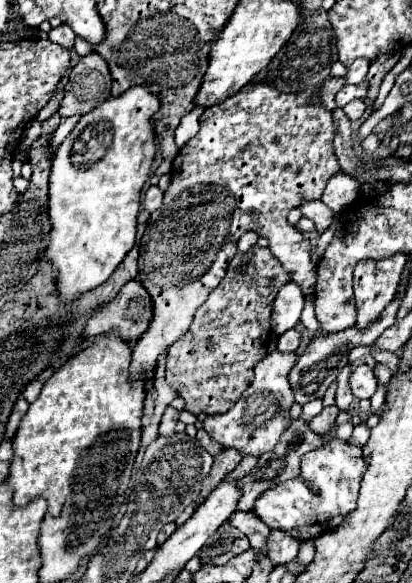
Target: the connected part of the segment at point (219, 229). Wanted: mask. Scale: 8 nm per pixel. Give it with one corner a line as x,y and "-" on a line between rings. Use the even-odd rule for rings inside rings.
249,83
219,105
203,111
199,119
199,133
187,141
187,145
181,147
173,159
171,183
163,195
163,207
151,213
151,221
141,237
139,279
153,299
153,321
147,333
143,333
133,347
129,379
141,379
145,385
149,383
157,357
189,329
195,311
203,305
211,289
219,285
223,273
227,271
227,265
235,255
237,239
247,231
259,233
261,227
267,227
273,255
281,261
281,265
287,265
287,273
305,295
313,293
315,263
311,261
307,233
295,231
287,223
287,213
299,205
299,197
319,199
327,179
339,171
333,151
335,127
331,111
307,103
313,89
315,87
305,89
303,93
279,93
265,83

